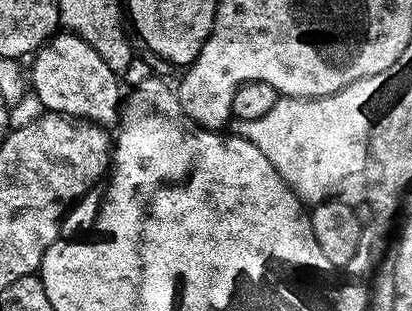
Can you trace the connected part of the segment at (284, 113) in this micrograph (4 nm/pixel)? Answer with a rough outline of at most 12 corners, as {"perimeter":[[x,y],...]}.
{"perimeter":[[371,75],[326,97],[278,96],[236,136],[306,206],[364,202]]}

